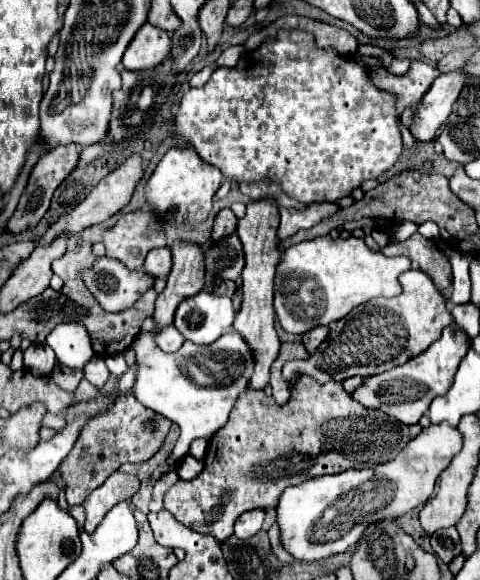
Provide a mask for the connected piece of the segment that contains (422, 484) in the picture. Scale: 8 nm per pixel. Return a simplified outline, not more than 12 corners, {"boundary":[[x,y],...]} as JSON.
{"boundary":[[431,424],[387,464],[285,488],[283,548],[351,550],[433,494],[463,438]]}

